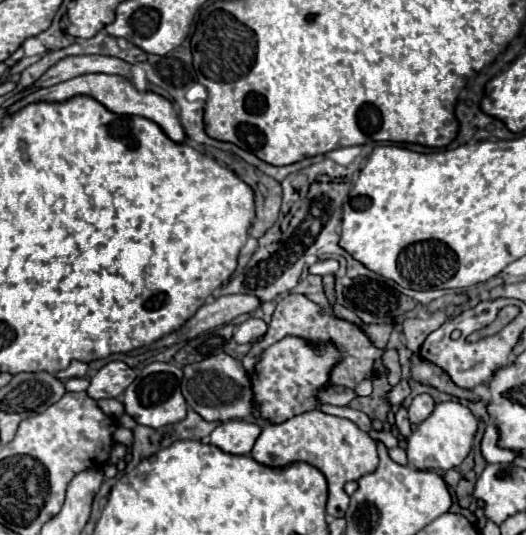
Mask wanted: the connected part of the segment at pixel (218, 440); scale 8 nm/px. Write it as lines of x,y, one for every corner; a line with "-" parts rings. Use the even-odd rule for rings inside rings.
230,420
218,424
210,434
210,444
222,448
228,454
250,454
260,426
244,420

